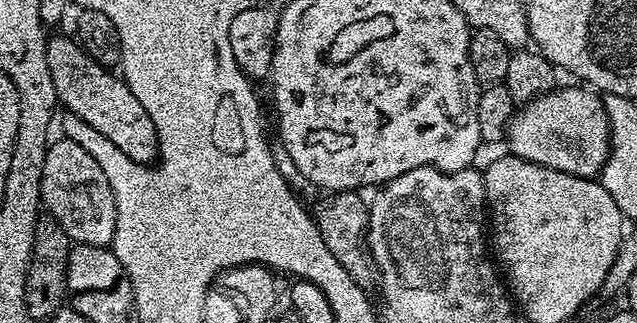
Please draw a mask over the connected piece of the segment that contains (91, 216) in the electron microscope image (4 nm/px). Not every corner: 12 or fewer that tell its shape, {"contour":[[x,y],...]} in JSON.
{"contour":[[65,137],[46,148],[41,206],[71,242],[109,246],[108,177]]}

